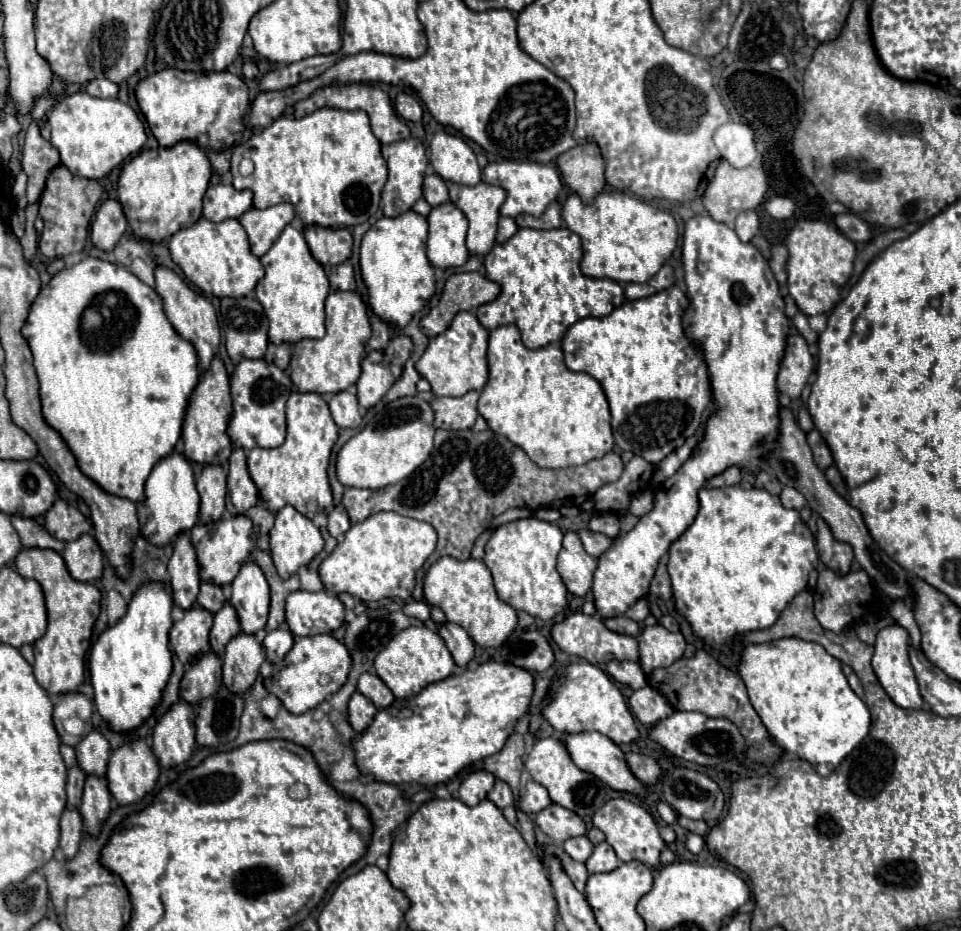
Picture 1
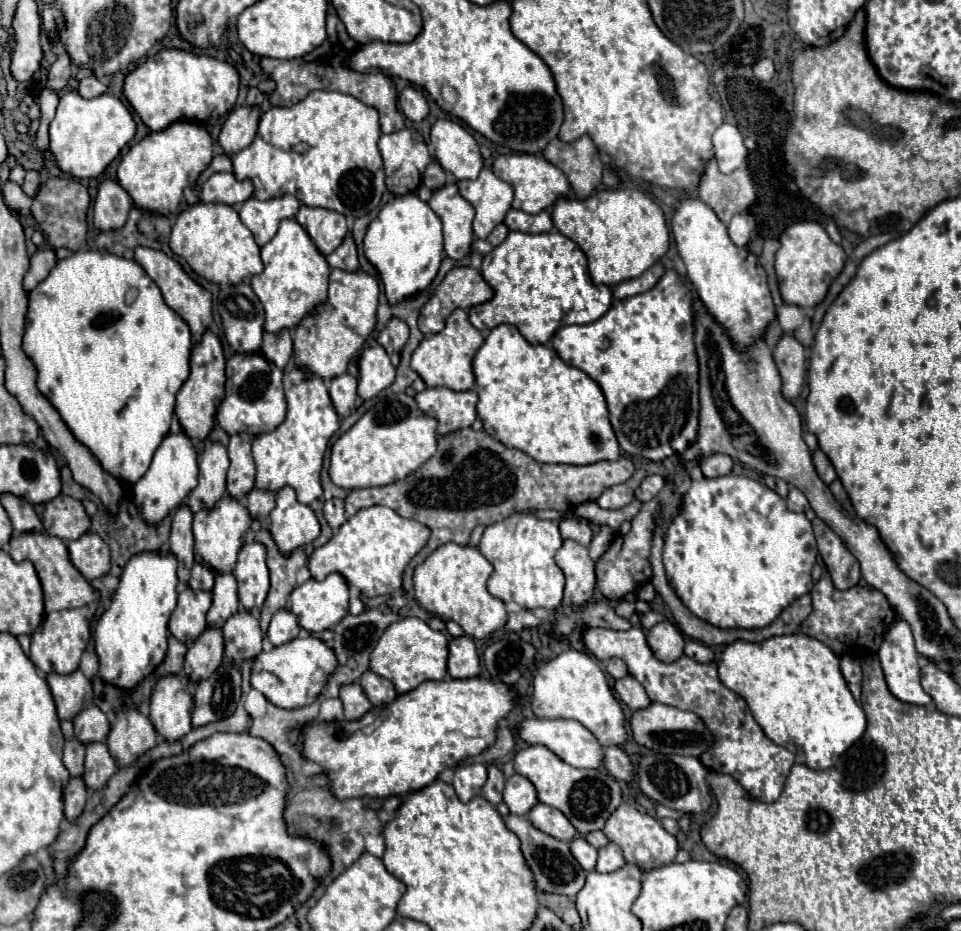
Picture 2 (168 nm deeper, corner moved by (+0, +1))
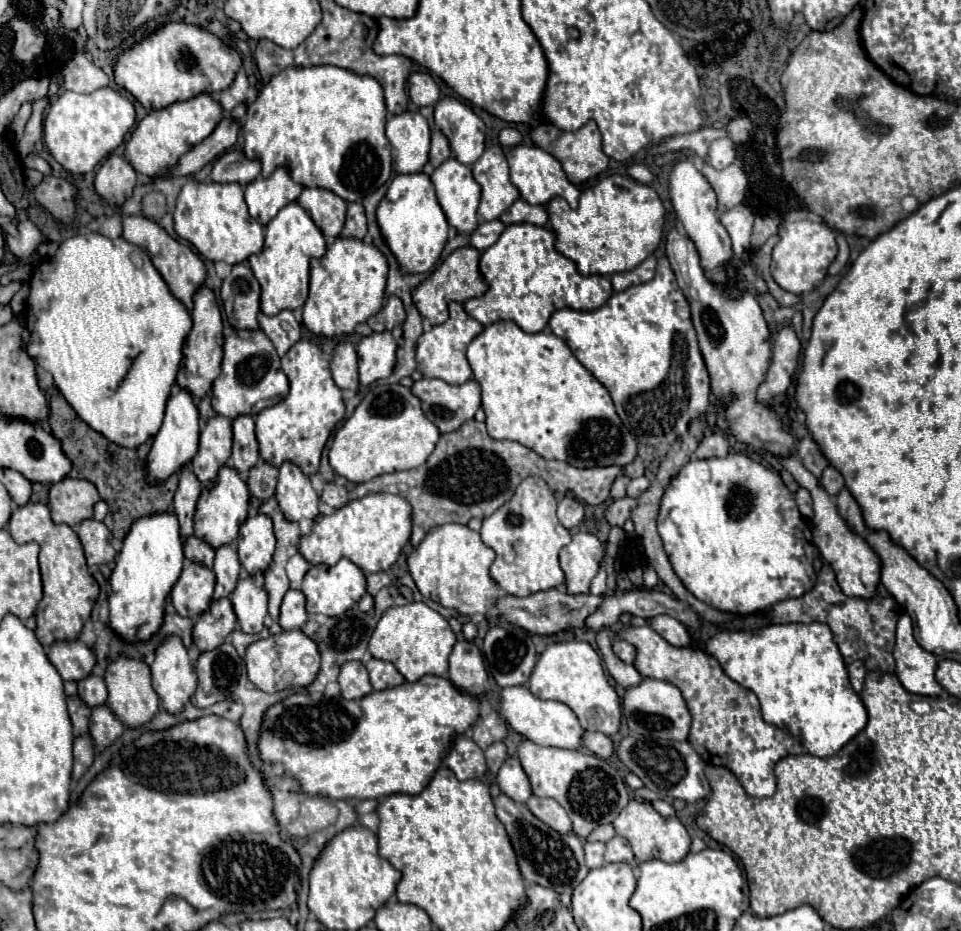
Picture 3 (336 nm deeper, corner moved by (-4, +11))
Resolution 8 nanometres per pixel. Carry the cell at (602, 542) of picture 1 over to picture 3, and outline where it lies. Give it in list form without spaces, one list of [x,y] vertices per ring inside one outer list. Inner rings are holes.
[[[564,496],[558,502],[558,520],[568,530],[578,528],[582,524],[582,520],[584,520],[584,506],[576,498]]]

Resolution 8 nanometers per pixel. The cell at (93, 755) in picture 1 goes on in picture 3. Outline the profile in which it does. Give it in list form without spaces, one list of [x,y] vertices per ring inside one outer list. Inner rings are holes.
[[[90,674],[88,678],[78,682],[78,696],[86,706],[104,706],[108,692],[106,692],[106,684],[102,678]]]

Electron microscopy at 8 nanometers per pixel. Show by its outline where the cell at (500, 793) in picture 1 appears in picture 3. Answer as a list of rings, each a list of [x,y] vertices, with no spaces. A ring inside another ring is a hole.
[[[496,742],[486,750],[486,762],[488,762],[488,772],[492,776],[496,776],[496,772],[500,770],[500,766],[506,760],[506,746],[504,742]]]

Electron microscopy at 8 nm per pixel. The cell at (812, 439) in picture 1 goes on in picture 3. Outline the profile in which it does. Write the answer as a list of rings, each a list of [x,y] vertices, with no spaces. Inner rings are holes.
[[[828,464],[826,470],[822,472],[820,482],[822,482],[824,490],[826,490],[830,496],[836,496],[836,494],[842,490],[842,486],[844,486],[844,478],[842,478],[842,474],[840,474],[834,466],[830,466],[830,464]]]

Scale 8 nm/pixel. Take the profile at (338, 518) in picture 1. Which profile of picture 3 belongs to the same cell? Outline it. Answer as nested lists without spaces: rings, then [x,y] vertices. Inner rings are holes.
[[[326,484],[320,498],[322,498],[324,504],[328,504],[334,510],[338,510],[340,506],[346,506],[348,500],[350,500],[348,490],[344,486],[340,486],[340,484]]]

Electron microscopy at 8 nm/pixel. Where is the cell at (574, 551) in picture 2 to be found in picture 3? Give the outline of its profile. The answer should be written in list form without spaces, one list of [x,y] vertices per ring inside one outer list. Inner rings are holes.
[[[588,532],[572,534],[572,542],[560,550],[560,566],[566,574],[568,594],[588,592],[590,580],[598,572],[602,554],[604,546],[596,536]]]

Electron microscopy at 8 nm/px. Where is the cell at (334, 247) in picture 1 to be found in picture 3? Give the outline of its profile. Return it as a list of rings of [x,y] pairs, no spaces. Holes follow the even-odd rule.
[[[304,188],[296,202],[310,212],[314,224],[324,232],[326,238],[340,236],[348,208],[340,196],[324,188]]]

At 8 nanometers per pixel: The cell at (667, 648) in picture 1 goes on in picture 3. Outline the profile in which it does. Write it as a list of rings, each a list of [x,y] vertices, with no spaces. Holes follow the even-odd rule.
[[[666,614],[656,616],[656,618],[650,620],[650,626],[652,626],[666,642],[670,642],[672,646],[690,646],[690,642],[692,642],[688,630],[684,628],[684,624],[678,622],[676,618],[672,618],[672,616],[666,616]]]

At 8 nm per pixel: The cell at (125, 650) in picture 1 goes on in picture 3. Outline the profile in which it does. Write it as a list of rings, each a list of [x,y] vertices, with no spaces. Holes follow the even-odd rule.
[[[158,514],[158,516],[146,516],[132,524],[130,532],[124,538],[122,552],[116,558],[116,568],[110,576],[112,594],[108,598],[110,606],[110,620],[108,626],[126,642],[146,642],[150,640],[164,622],[164,606],[172,592],[172,586],[176,584],[176,578],[180,578],[184,562],[182,542],[180,542],[180,530],[178,520],[174,514]]]

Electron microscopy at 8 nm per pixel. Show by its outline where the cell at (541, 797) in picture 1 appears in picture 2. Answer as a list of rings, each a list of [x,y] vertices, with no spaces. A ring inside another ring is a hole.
[[[512,774],[504,784],[504,802],[512,814],[528,814],[530,808],[538,802],[536,788],[532,782],[520,774]]]

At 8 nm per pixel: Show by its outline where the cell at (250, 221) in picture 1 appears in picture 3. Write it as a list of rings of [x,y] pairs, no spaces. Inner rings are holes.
[[[278,168],[268,178],[252,180],[244,190],[250,216],[262,226],[266,226],[288,202],[296,202],[300,192],[302,186],[292,182],[286,168]]]

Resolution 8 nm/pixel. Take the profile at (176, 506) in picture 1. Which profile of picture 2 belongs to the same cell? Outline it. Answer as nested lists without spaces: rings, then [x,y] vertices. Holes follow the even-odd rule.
[[[168,432],[160,442],[158,450],[154,452],[148,472],[134,484],[132,490],[144,520],[162,520],[170,510],[180,506],[186,500],[188,492],[196,486],[196,476],[198,476],[198,462],[192,440],[184,432],[178,434]]]

